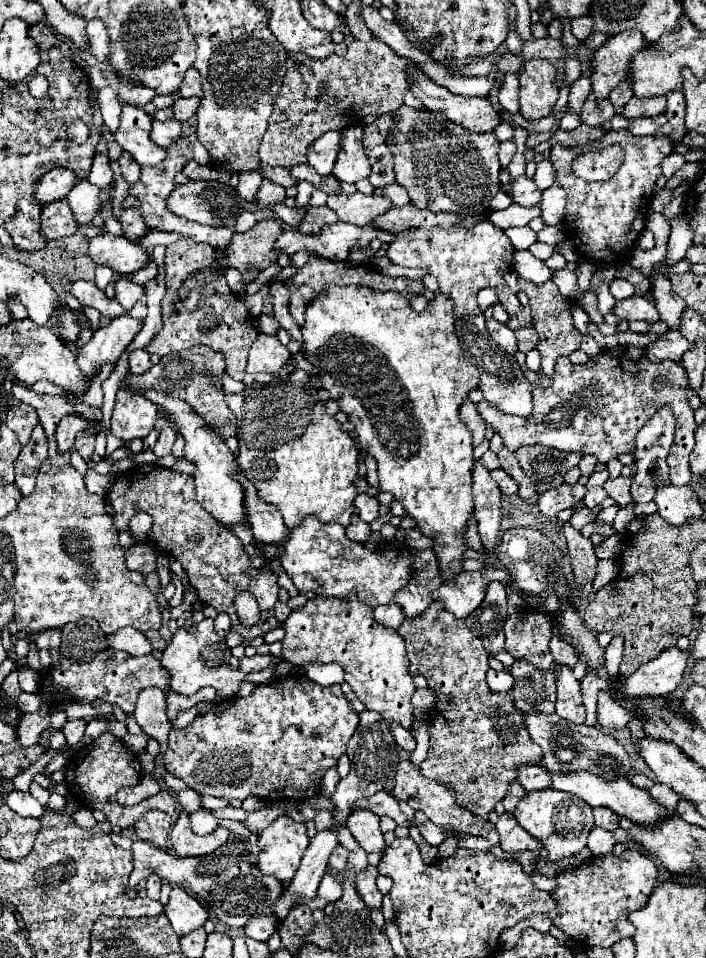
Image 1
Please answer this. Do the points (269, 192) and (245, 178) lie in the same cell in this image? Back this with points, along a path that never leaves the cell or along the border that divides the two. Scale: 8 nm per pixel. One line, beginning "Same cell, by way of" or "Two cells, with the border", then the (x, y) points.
Two cells, with the border (253, 205), (255, 196), (257, 195), (258, 189), (260, 188), (263, 178)

